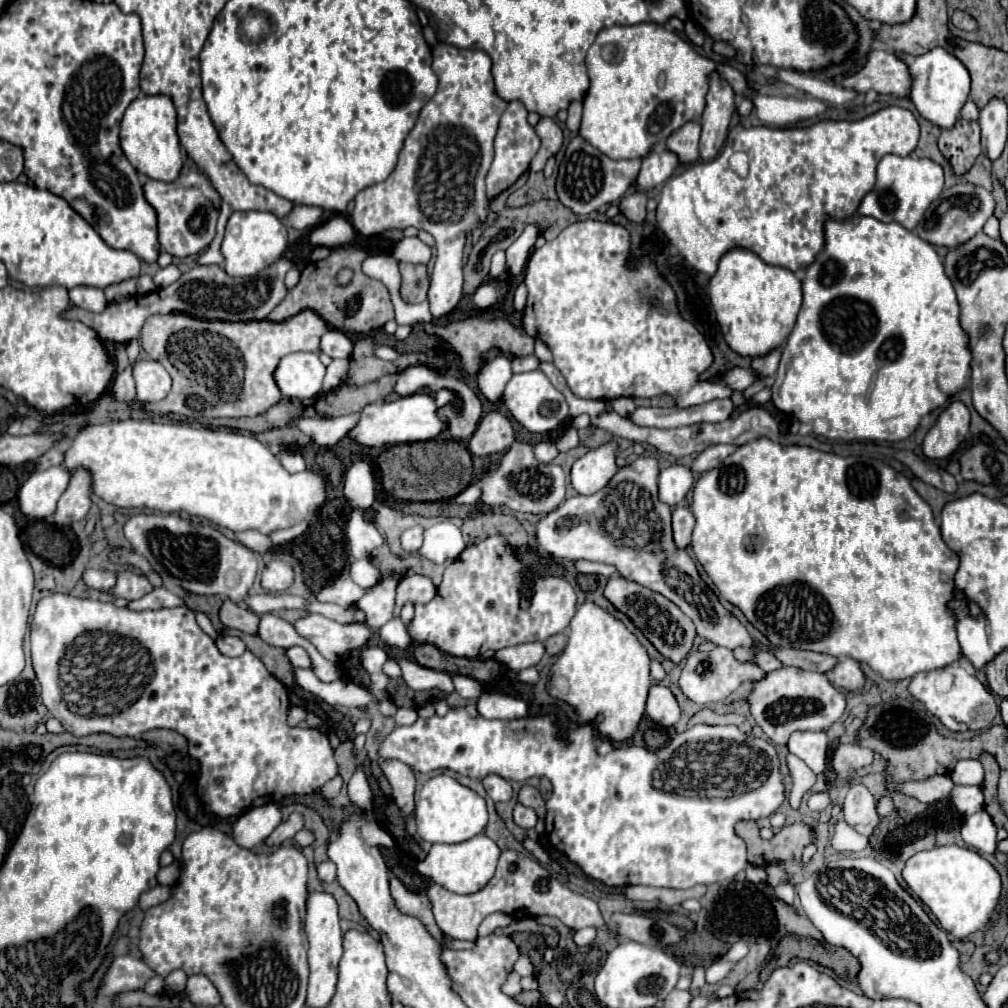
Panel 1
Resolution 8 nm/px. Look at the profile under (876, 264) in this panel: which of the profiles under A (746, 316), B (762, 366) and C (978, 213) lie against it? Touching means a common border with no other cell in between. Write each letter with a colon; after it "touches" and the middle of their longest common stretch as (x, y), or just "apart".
A: touches (798, 310)
B: touches (779, 361)
C: touches (922, 238)

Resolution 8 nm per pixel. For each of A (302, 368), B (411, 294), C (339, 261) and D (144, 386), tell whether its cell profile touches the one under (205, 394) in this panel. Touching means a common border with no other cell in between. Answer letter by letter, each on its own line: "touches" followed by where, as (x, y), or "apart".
A: touches (278, 364)
B: apart
C: touches (299, 312)
D: touches (169, 376)

